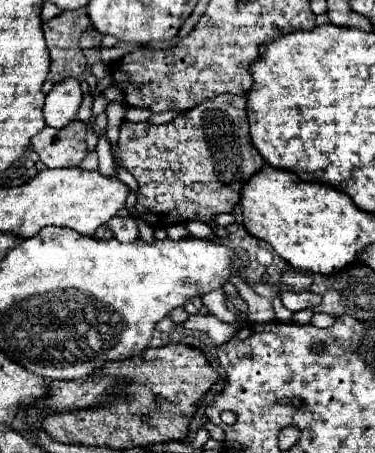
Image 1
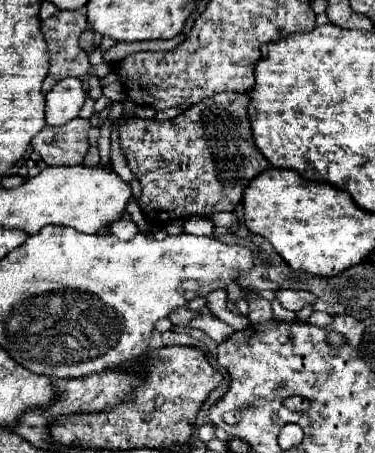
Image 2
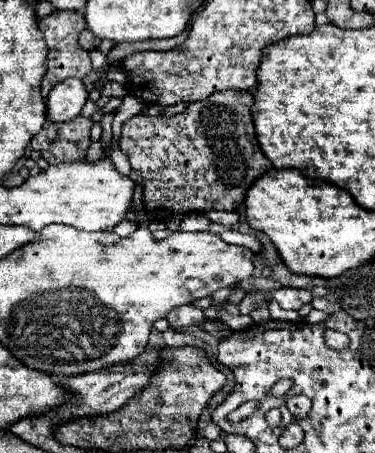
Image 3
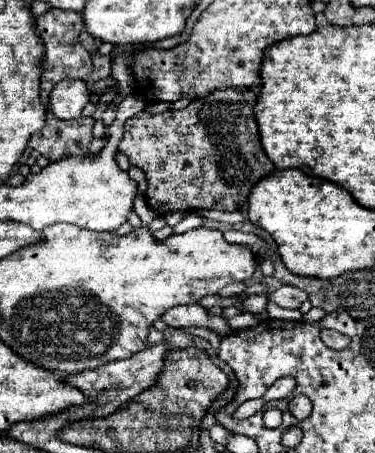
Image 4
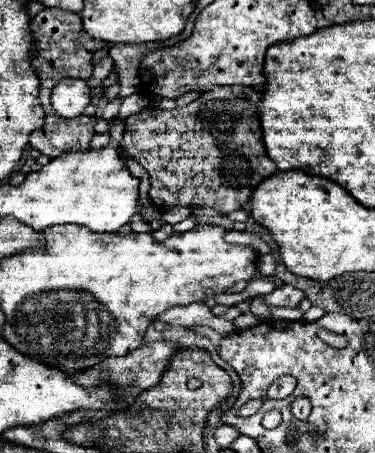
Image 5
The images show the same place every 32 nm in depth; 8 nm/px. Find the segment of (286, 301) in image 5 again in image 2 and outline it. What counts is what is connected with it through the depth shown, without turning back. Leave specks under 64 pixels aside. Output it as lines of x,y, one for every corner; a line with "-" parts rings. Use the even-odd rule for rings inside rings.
276,290
276,300
282,304
282,308
298,312
304,306
314,304
316,296
306,290

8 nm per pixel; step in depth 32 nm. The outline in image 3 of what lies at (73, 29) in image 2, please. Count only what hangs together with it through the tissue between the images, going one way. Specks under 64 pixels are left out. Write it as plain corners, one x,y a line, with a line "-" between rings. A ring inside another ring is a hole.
56,10
52,14
48,14
46,18
38,20
38,28
44,34
46,46
48,46
48,68
44,74
44,92
48,92
52,88
52,76
74,76
74,70
84,70
84,64
90,64
90,56
88,52
78,44
78,36
80,32
86,28
86,20
82,12
62,12

